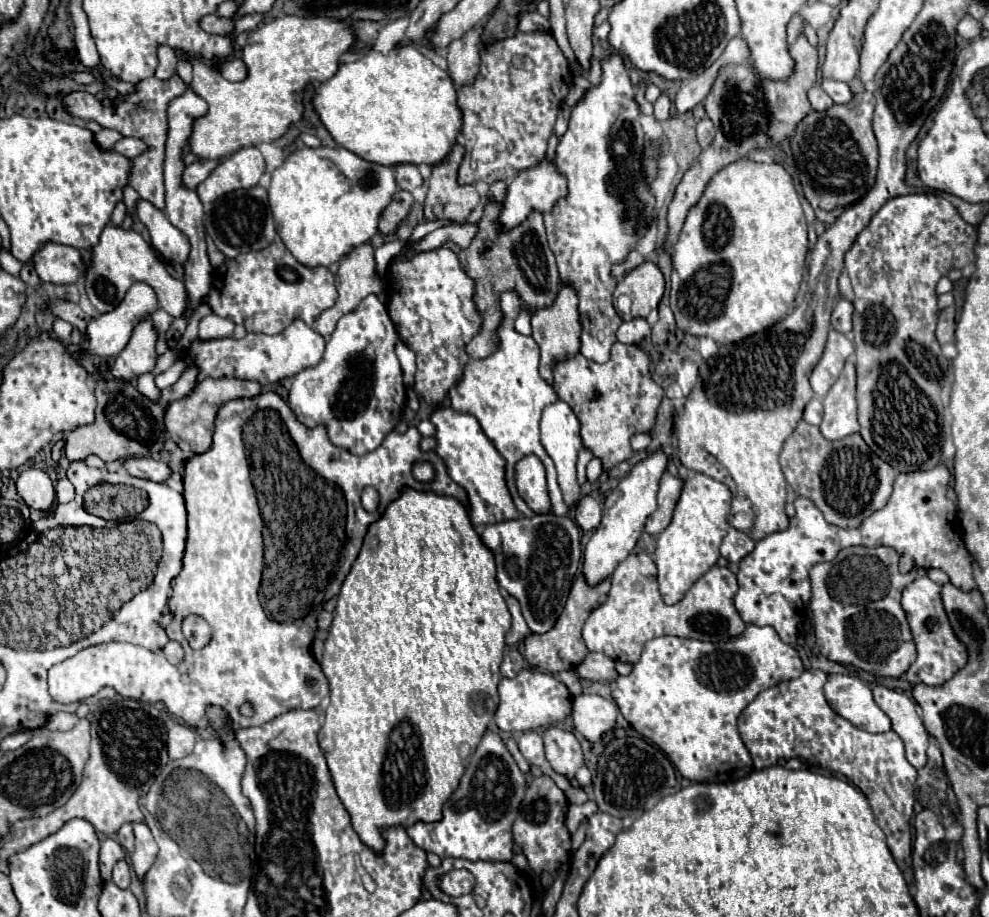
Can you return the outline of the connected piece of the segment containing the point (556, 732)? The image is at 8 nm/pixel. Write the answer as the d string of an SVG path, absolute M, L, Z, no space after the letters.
M549 727L543 731L543 741L545 741L545 755L553 771L565 775L573 787L579 787L579 783L575 781L575 773L583 765L585 757L575 735L559 727Z

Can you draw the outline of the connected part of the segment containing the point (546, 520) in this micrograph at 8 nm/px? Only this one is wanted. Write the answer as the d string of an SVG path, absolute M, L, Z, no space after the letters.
M551 513L535 515L535 517L519 517L513 521L501 521L487 525L481 533L483 545L493 553L497 565L497 583L505 589L511 597L515 597L521 605L521 613L535 635L543 635L553 629L553 623L561 615L565 607L565 599L573 585L573 579L579 569L581 549L579 549L579 529L569 517L555 517Z

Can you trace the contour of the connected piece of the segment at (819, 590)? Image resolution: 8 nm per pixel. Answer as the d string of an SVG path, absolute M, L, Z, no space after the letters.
M847 547L841 549L833 561L817 563L809 571L813 587L809 609L813 613L815 637L823 657L841 665L851 665L877 677L899 677L909 669L909 665L917 657L917 651L913 635L909 631L909 623L905 619L905 611L901 607L901 591L905 589L905 585L917 579L917 567L913 567L907 575L901 575L897 563L899 555L891 547Z

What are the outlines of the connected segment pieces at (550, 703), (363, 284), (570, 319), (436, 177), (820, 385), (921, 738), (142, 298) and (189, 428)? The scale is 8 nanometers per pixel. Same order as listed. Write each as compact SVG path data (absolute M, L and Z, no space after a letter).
M523 669L513 679L501 679L499 699L501 701L495 713L495 723L501 731L533 731L553 723L563 723L571 715L573 701L569 689L557 677L537 669Z
M361 245L361 247L355 247L347 257L343 257L341 265L339 265L339 271L337 271L337 277L335 277L335 283L337 283L337 291L339 291L339 299L337 303L323 311L319 315L319 319L315 321L315 331L321 333L325 339L333 333L335 329L335 323L357 309L357 305L361 303L361 299L365 299L369 294L375 294L379 296L383 292L384 283L375 275L375 261L373 261L373 247L371 245Z
M563 285L553 307L541 309L531 317L531 337L535 339L535 343L541 349L541 365L539 365L539 375L547 381L553 383L553 367L563 361L569 359L573 355L579 353L581 347L581 323L579 323L579 313L577 313L577 295L569 285Z
M455 145L447 161L433 167L433 175L429 177L429 191L423 205L423 215L427 221L447 219L453 223L465 223L469 213L479 203L479 193L473 185L457 183L457 169L465 149Z
M831 329L823 357L811 373L811 387L813 387L814 397L819 397L821 403L825 399L825 393L829 391L829 387L837 381L837 377L839 377L839 373L851 353L853 353L853 343L845 335L841 335L839 331Z
M873 685L873 699L879 705L879 709L891 719L893 731L905 743L907 761L915 769L921 769L927 763L925 751L929 735L923 727L921 717L915 711L913 699L895 689L887 689L885 685Z
M133 283L131 289L127 291L125 299L119 303L119 307L115 307L113 311L103 313L101 317L89 321L89 327L87 327L89 351L97 357L103 357L103 359L119 355L125 349L135 325L141 323L143 319L147 319L153 311L157 311L157 307L159 307L159 303L157 303L157 295L155 295L153 287L149 287L147 283Z
M205 379L201 381L191 395L187 395L181 401L175 401L169 405L165 413L165 427L169 437L185 451L185 453L205 453L211 447L213 427L215 427L215 415L217 415L217 403L223 407L231 399L243 399L243 397L257 397L261 393L261 385L257 381L241 381L241 379Z

